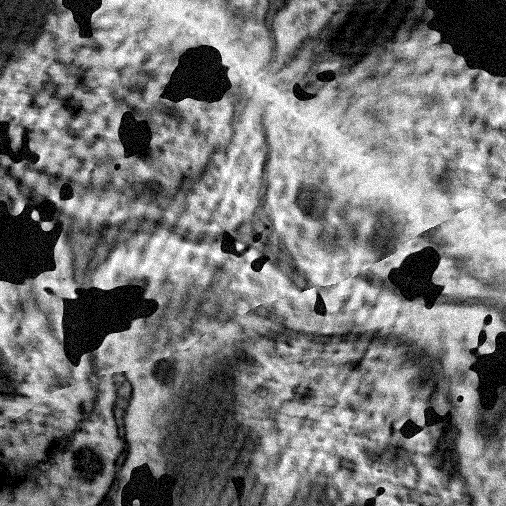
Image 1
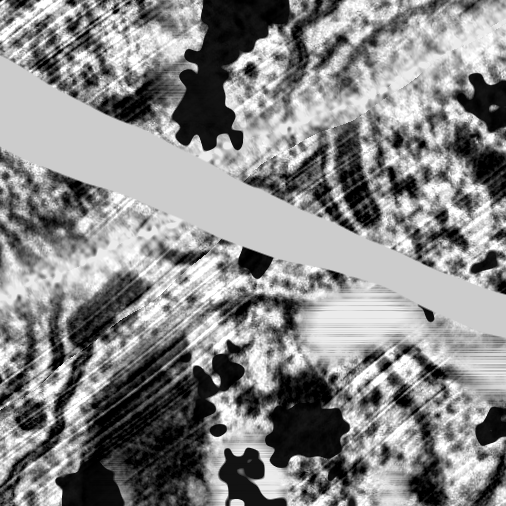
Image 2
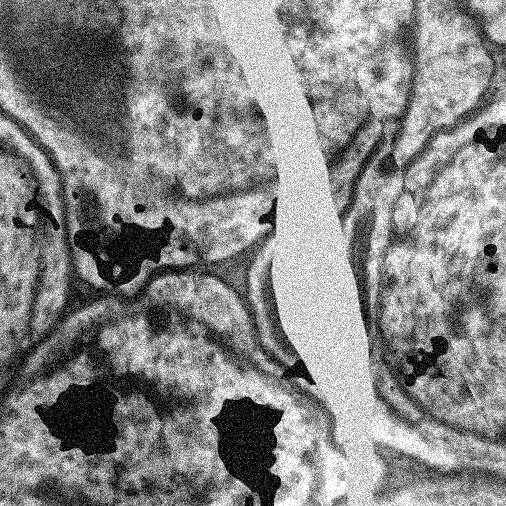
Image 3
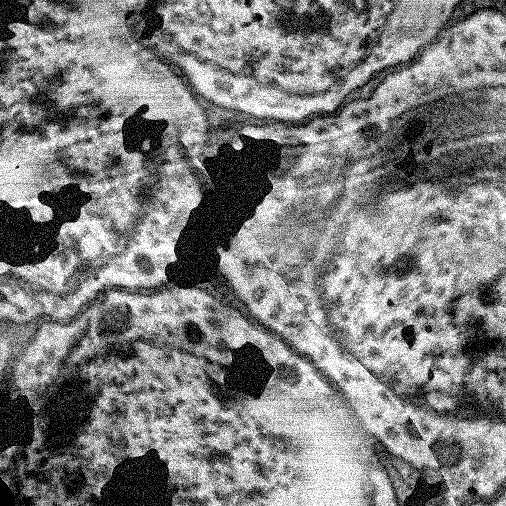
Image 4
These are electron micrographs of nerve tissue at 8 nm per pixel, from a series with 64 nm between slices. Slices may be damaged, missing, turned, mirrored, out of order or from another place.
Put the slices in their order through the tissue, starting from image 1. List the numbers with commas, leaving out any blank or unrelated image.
1, 4, 3, 2

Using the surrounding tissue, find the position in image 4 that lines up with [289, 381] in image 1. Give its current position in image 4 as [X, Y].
[389, 253]

